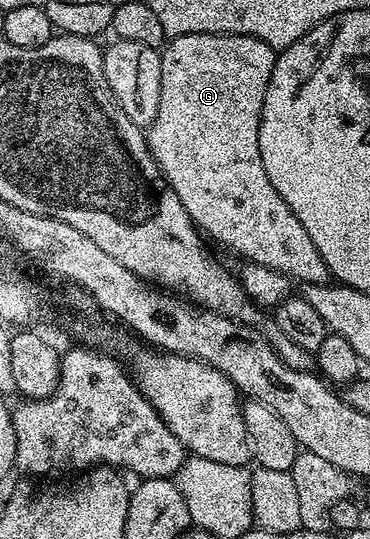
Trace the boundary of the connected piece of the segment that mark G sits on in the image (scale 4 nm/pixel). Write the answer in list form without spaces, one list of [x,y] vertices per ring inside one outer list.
[[[185,34],[174,37],[161,55],[161,106],[145,135],[152,158],[159,164],[169,186],[173,186],[177,198],[181,198],[181,206],[185,206],[195,227],[212,241],[215,239],[244,256],[244,261],[269,266],[269,270],[277,270],[292,281],[300,280],[303,286],[328,283],[332,275],[325,266],[325,258],[317,254],[317,246],[305,234],[305,226],[297,222],[293,210],[273,190],[273,182],[269,182],[269,174],[265,174],[261,162],[261,110],[273,74],[276,49],[252,36]]]

